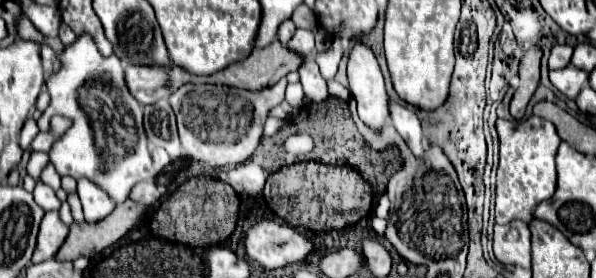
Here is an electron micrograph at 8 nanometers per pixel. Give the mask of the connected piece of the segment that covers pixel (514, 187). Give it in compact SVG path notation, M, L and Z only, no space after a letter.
M538 116L528 120L496 120L500 138L500 166L496 184L496 224L512 220L530 222L538 202L550 198L556 190L556 166L554 156L560 144L556 128Z

